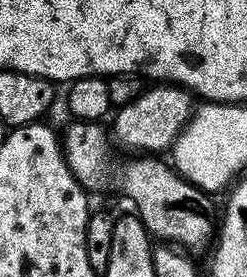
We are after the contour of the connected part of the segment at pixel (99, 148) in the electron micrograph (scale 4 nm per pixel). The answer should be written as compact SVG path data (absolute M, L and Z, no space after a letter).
M73 121L70 124L63 131L65 159L82 187L92 189L110 183L137 206L135 214L154 240L176 245L189 253L198 253L214 242L215 215L213 219L213 203L209 200L212 198L206 192L188 183L168 162L160 163L157 157L129 157L126 163L113 163L109 156L111 139L100 122Z

